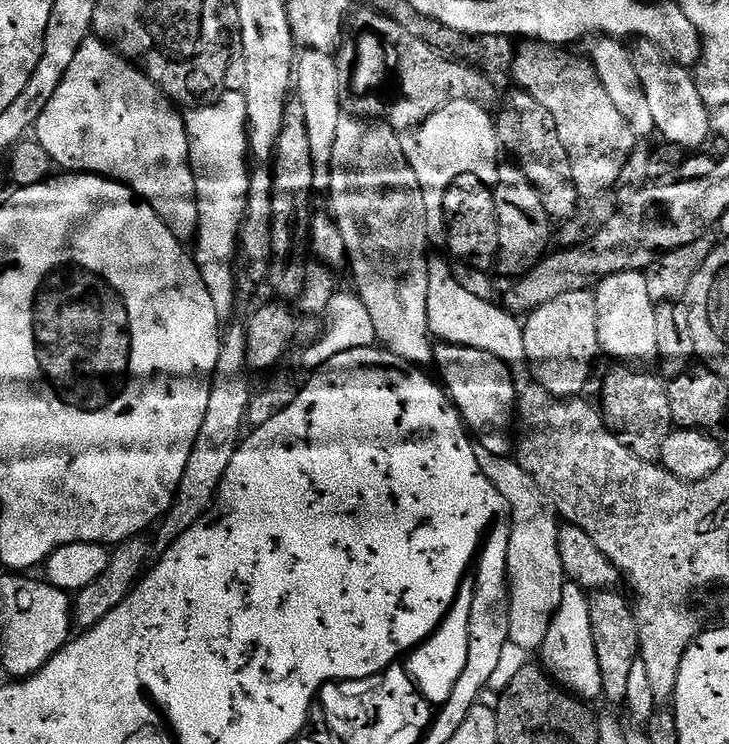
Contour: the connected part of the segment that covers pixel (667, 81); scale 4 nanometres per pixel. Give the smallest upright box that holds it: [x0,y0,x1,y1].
[630,40,713,150]

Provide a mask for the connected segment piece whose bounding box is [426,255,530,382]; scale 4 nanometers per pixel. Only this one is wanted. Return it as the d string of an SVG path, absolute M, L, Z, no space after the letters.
M433 255L428 262L428 289L426 290L426 310L428 311L428 331L437 341L457 344L463 348L473 348L494 354L512 370L512 379L524 382L529 379L530 369L526 360L524 329L515 315L495 303L470 294L454 278L449 261Z

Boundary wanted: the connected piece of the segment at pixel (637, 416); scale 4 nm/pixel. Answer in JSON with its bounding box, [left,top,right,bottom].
[598,366,674,461]

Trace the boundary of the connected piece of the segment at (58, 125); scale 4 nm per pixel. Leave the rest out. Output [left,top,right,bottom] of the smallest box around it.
[34,38,198,242]

